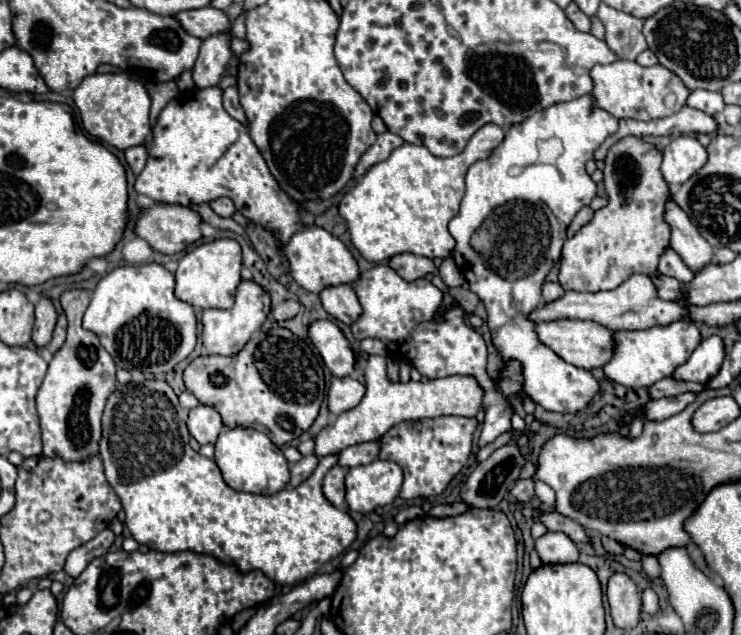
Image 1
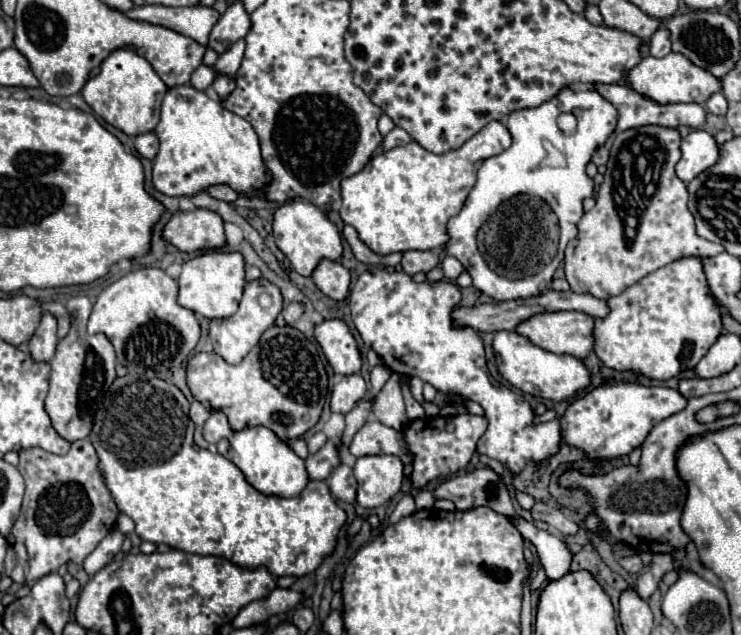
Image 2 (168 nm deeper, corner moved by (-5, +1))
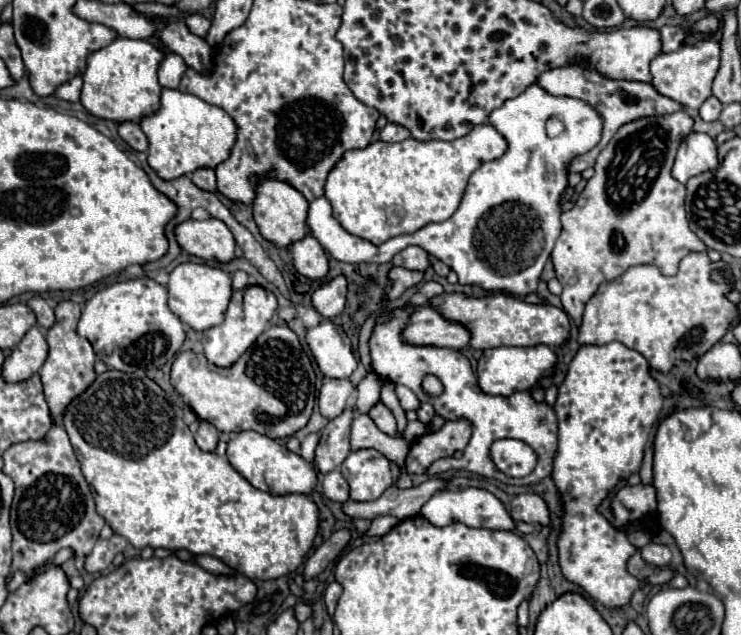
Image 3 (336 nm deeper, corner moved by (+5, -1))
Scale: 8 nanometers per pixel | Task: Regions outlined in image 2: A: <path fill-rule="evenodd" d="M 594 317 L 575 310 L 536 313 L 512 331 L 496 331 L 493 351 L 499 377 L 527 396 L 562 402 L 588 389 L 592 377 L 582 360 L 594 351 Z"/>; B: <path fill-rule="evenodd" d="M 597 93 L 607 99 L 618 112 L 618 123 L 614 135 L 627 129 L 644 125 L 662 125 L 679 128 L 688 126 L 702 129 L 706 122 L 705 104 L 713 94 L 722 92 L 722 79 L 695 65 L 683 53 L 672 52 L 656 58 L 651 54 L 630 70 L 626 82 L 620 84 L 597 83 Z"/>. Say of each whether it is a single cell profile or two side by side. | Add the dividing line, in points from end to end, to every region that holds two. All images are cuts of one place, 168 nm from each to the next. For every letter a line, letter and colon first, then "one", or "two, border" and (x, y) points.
A: two, border (514, 329), (546, 350), (572, 354), (581, 360)
B: two, border (625, 83), (659, 103), (697, 102), (704, 106)

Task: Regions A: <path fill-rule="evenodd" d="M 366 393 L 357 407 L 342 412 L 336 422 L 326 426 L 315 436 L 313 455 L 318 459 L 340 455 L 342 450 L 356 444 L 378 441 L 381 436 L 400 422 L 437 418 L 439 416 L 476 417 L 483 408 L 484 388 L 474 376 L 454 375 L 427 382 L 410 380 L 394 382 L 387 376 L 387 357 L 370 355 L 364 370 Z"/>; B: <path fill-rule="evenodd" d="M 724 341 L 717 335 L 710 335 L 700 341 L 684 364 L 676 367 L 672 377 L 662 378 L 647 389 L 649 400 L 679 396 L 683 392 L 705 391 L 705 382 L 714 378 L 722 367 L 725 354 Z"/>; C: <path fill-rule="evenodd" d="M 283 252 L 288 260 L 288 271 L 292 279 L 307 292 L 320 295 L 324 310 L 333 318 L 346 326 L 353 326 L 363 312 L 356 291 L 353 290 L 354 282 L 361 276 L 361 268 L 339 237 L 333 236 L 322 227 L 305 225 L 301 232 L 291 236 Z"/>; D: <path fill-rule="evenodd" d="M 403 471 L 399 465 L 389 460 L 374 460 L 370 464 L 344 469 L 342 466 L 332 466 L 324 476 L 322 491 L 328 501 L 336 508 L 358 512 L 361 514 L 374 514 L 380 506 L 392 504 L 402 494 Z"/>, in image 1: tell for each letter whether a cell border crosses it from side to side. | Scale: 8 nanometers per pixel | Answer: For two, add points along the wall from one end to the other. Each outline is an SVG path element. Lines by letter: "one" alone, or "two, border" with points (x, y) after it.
A: one
B: two, border (671, 377), (688, 381), (704, 384)
C: two, border (352, 285), (346, 283), (333, 285), (326, 287), (320, 294)
D: two, border (347, 469), (344, 476), (344, 504), (346, 507)

